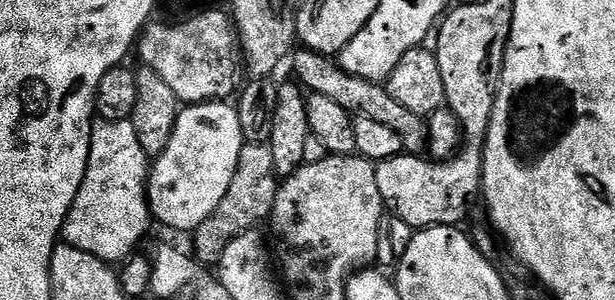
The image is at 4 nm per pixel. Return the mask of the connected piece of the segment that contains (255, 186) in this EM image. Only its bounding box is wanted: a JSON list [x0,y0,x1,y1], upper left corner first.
[192,142,280,265]

